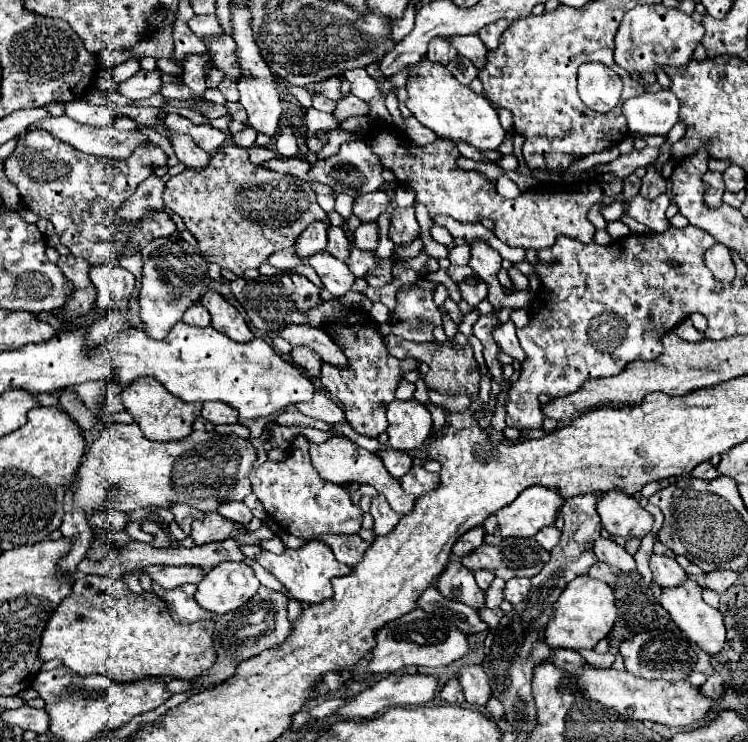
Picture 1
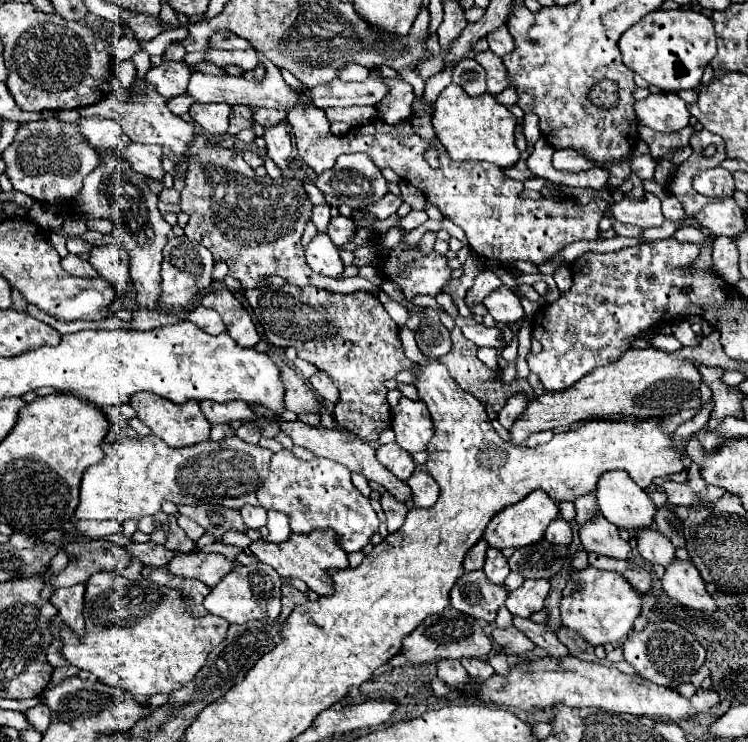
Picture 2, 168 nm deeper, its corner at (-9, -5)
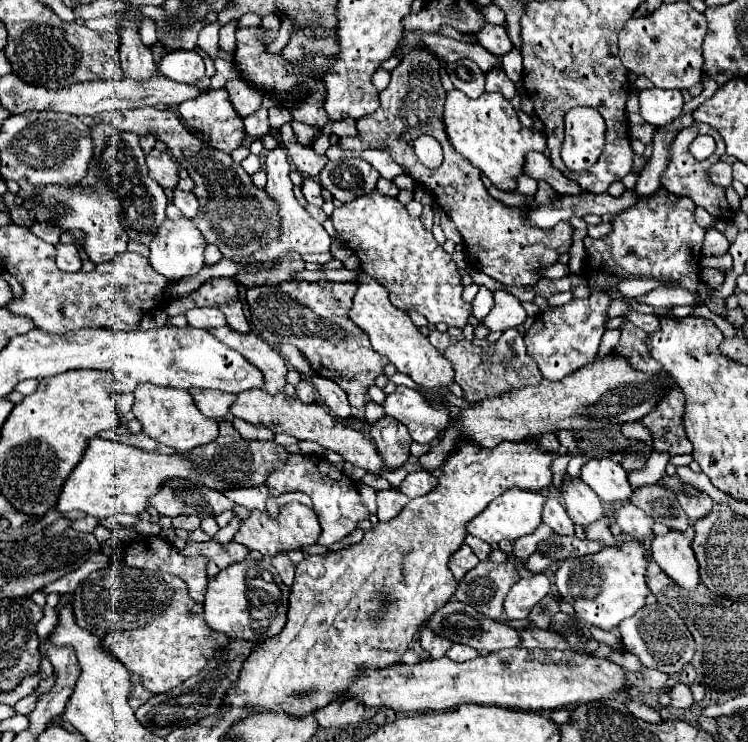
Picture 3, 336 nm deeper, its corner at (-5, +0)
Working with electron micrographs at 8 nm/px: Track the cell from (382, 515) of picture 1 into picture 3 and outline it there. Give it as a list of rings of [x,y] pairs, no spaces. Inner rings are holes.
[[[397,488],[379,490],[377,492],[377,518],[379,518],[379,522],[387,522],[387,520],[395,518],[407,502],[409,502],[409,498],[401,496],[401,492]]]

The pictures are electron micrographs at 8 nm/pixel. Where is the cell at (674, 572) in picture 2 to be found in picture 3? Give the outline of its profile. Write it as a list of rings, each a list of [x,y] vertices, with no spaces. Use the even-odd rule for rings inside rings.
[[[669,532],[667,536],[655,536],[651,542],[653,560],[659,568],[681,588],[693,592],[699,586],[699,568],[691,542],[681,532]]]

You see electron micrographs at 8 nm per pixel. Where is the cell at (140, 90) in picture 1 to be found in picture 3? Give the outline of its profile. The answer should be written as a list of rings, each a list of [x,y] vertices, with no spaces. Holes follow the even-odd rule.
[[[187,50],[169,52],[163,60],[157,62],[157,68],[165,78],[183,84],[195,84],[205,76],[203,58],[197,52],[187,52]]]

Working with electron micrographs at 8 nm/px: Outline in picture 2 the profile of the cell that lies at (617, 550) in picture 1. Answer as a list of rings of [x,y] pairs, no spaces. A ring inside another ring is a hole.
[[[595,513],[589,521],[579,527],[579,539],[585,551],[601,553],[607,557],[627,559],[631,551],[631,545],[619,537],[619,529],[613,523],[605,521],[601,513]]]

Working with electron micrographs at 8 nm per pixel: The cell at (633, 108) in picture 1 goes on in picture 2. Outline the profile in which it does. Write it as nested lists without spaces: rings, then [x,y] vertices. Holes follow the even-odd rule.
[[[657,93],[649,95],[643,101],[635,103],[635,113],[639,123],[655,131],[679,131],[689,125],[687,103],[675,93]]]

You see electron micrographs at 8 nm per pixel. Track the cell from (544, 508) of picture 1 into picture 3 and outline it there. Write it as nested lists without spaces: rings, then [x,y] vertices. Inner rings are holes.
[[[509,488],[467,524],[467,532],[489,544],[499,544],[501,540],[517,540],[521,536],[535,532],[535,528],[541,524],[543,504],[545,504],[545,496],[539,492],[531,492],[523,488]]]

